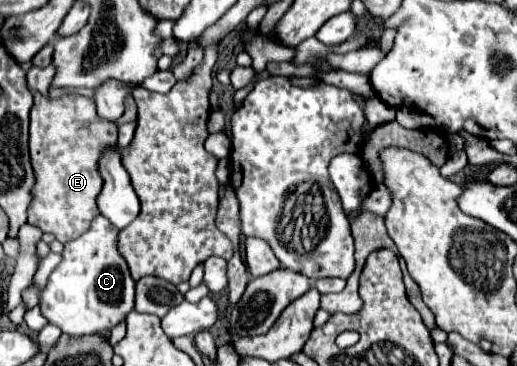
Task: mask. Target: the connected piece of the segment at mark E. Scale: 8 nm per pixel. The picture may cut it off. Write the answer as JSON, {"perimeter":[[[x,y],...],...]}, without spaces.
{"perimeter":[[[35,94],[29,134],[35,186],[27,222],[39,226],[43,232],[55,234],[55,238],[63,244],[87,232],[93,218],[99,216],[95,202],[103,188],[99,158],[113,146],[117,146],[117,124],[99,118],[93,98],[65,94],[49,100],[47,96]]]}

